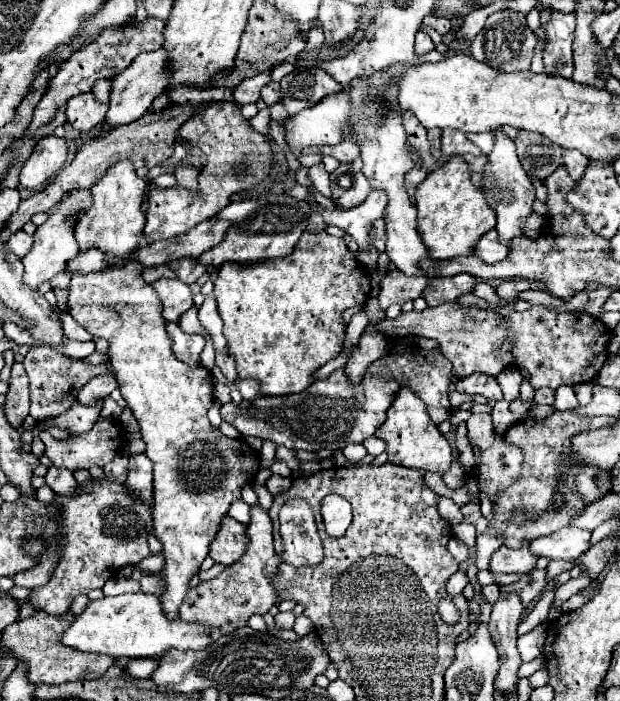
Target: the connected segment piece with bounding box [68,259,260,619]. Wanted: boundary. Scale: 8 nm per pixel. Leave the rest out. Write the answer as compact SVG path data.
M128 259L122 267L108 267L106 271L90 275L74 275L70 281L68 307L70 315L92 335L98 335L110 343L110 367L118 379L120 393L126 399L132 415L140 423L140 435L146 443L146 455L154 463L154 535L164 543L166 565L162 569L166 591L160 595L164 611L170 619L178 617L178 607L188 593L188 583L198 573L202 561L208 557L210 543L218 533L220 521L226 517L230 505L240 499L244 485L252 483L260 469L260 455L248 447L242 439L230 439L214 429L206 417L214 395L214 377L206 367L190 367L178 361L172 353L170 337L164 329L160 299L150 283L142 277L144 267L138 267L134 259Z

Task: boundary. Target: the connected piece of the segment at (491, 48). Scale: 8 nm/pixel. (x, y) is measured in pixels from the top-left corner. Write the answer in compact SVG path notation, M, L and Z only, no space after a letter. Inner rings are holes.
M510 9L496 11L486 19L484 29L476 35L476 39L470 45L470 53L476 61L482 61L490 65L492 69L504 71L504 73L514 73L514 71L526 71L530 69L530 59L536 47L536 35L528 29L526 25L526 15L516 13Z

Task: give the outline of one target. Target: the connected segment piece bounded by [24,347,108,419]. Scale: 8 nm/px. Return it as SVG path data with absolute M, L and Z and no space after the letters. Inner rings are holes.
M30 347L30 353L24 357L24 369L26 369L26 375L30 379L30 399L32 399L30 415L34 419L58 417L60 413L64 413L76 401L78 391L92 377L108 373L106 365L88 365L88 363L82 363L80 359L64 357L64 355L56 353L54 349L38 351L38 347Z

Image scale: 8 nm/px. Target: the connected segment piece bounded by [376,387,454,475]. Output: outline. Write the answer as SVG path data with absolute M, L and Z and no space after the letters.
M402 387L396 393L396 399L394 399L392 407L388 409L388 417L386 417L384 425L376 431L376 437L386 443L388 463L394 463L394 465L442 475L450 469L450 463L454 459L450 443L438 431L438 427L430 421L428 413L426 413L426 405L406 387Z

